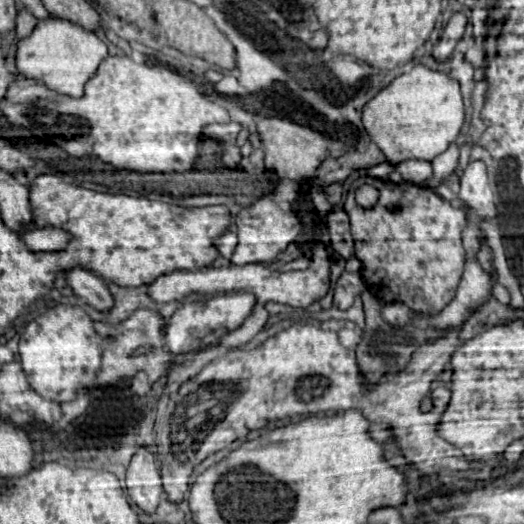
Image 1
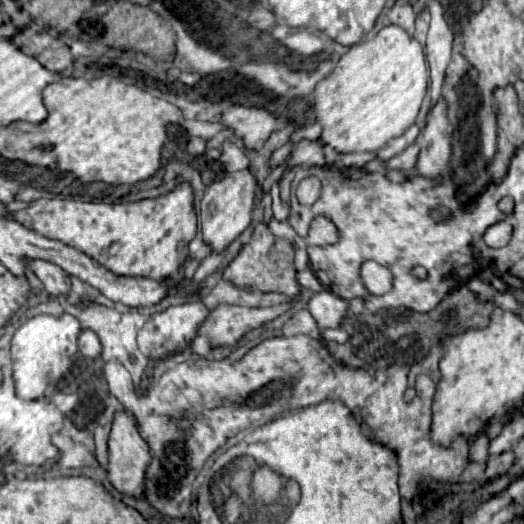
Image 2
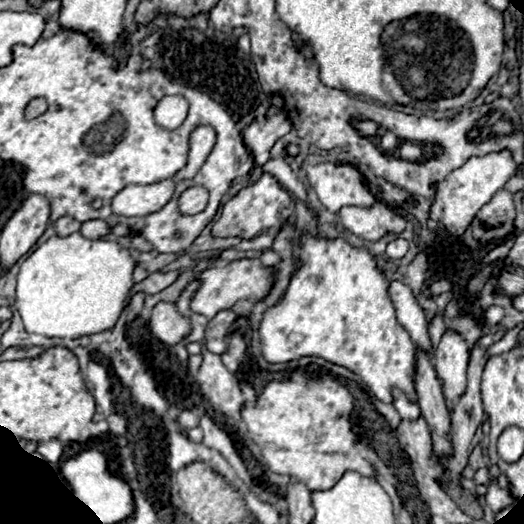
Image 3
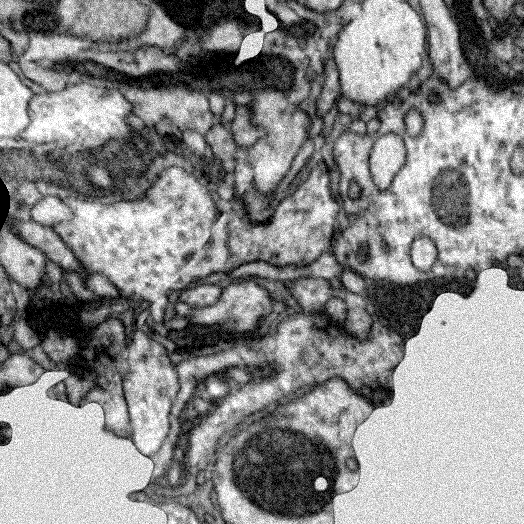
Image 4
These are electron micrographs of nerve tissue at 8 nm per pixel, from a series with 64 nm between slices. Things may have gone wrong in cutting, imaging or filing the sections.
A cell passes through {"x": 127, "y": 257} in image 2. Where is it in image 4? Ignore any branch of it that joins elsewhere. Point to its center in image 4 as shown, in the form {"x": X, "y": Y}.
{"x": 170, "y": 248}

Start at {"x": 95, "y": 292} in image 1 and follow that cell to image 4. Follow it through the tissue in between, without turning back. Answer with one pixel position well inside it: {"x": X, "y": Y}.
{"x": 27, "y": 266}

